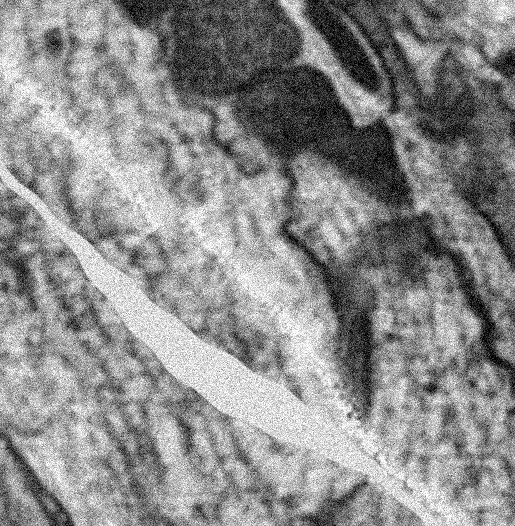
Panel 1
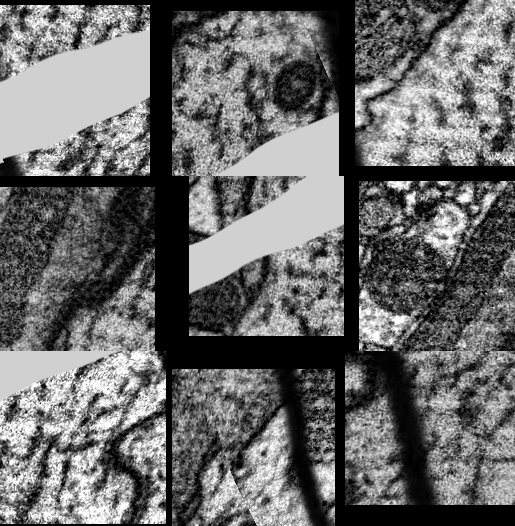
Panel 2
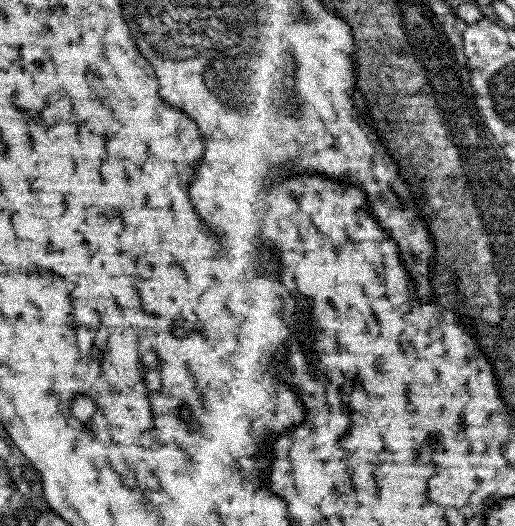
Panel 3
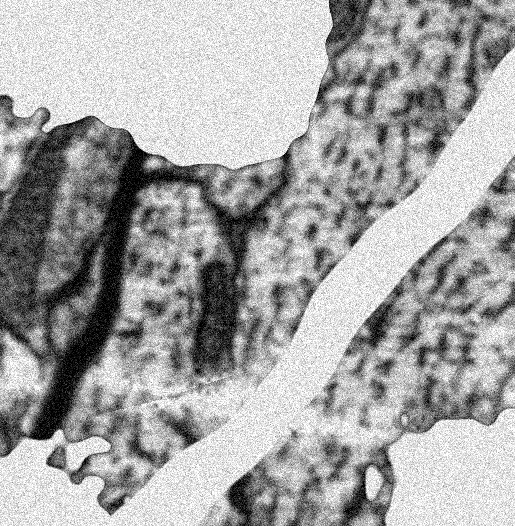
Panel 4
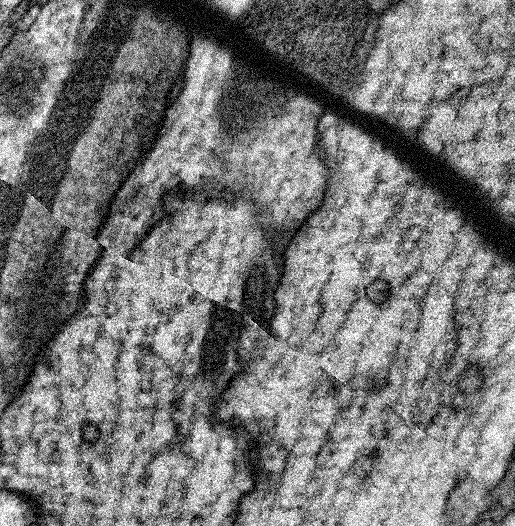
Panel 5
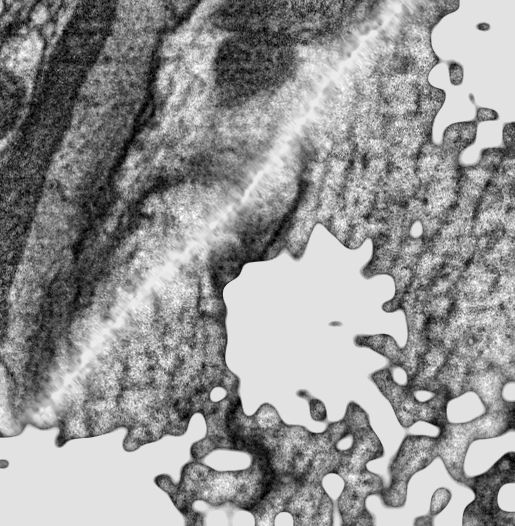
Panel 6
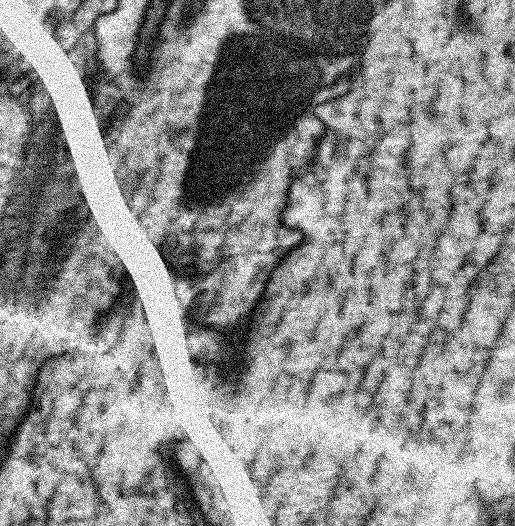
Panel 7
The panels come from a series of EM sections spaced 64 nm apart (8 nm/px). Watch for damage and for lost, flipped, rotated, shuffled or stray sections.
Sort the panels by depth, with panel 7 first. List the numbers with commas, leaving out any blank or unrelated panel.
7, 1, 4, 5, 3, 6, 2

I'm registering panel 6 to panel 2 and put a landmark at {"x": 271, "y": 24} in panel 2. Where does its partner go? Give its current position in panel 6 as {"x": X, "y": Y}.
{"x": 212, "y": 196}

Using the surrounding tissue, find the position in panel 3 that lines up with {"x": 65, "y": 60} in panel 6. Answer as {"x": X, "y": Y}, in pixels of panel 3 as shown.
{"x": 442, "y": 51}

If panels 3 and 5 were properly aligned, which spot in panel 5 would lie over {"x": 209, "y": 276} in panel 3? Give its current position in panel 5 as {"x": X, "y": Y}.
{"x": 347, "y": 244}

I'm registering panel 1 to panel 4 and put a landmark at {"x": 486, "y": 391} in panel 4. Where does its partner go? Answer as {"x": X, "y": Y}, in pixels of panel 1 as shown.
{"x": 82, "y": 439}

